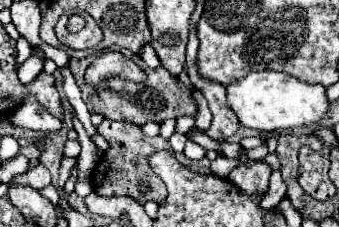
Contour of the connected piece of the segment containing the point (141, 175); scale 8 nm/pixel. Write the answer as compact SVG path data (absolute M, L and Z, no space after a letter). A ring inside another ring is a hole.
M105 119L99 127L97 127L99 135L103 135L111 149L103 155L103 161L99 161L99 165L95 167L95 177L93 177L93 185L95 185L95 193L99 195L131 195L133 199L137 199L139 203L145 203L147 199L155 199L155 203L163 203L167 197L167 189L160 177L157 177L151 167L149 167L149 157L155 151L167 149L171 151L169 143L161 137L145 137L141 133L141 127L129 121L111 121ZM141 183L149 185L149 191L143 193L139 189Z

